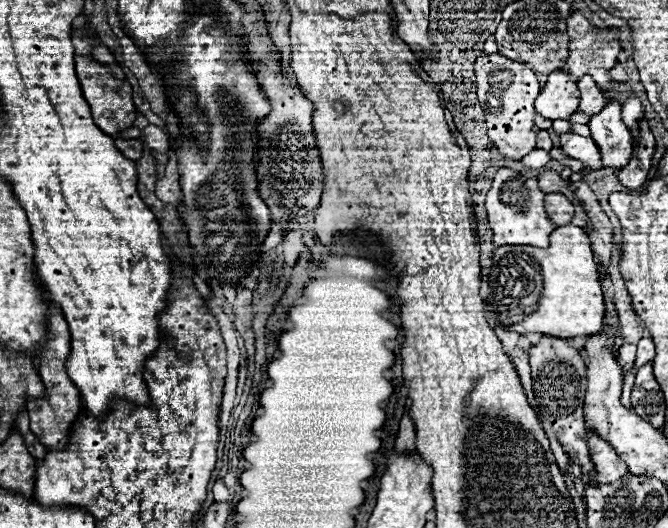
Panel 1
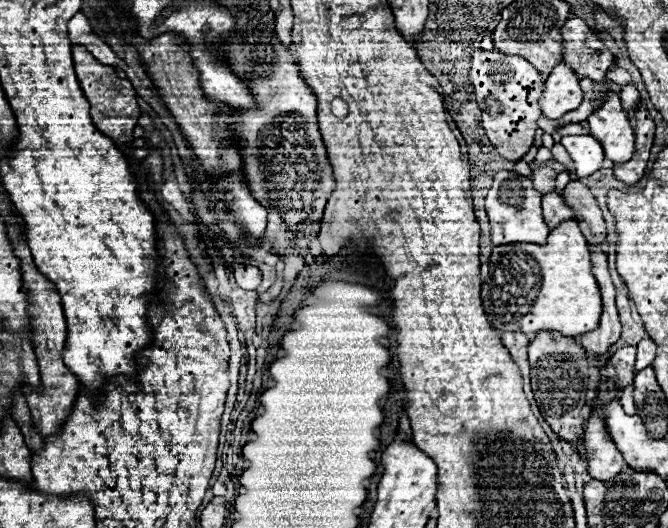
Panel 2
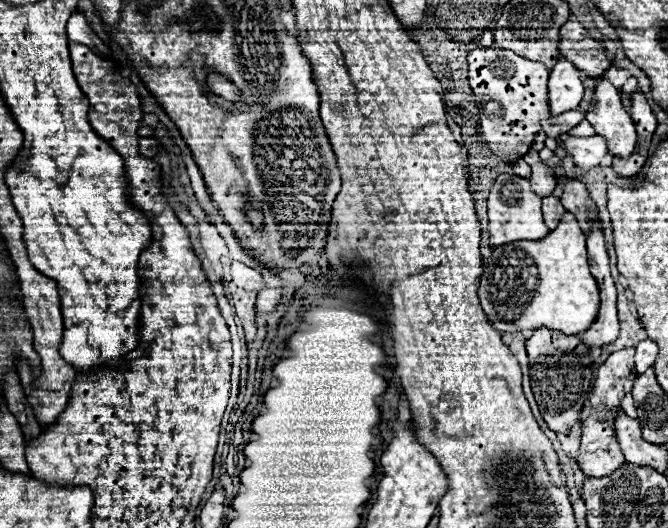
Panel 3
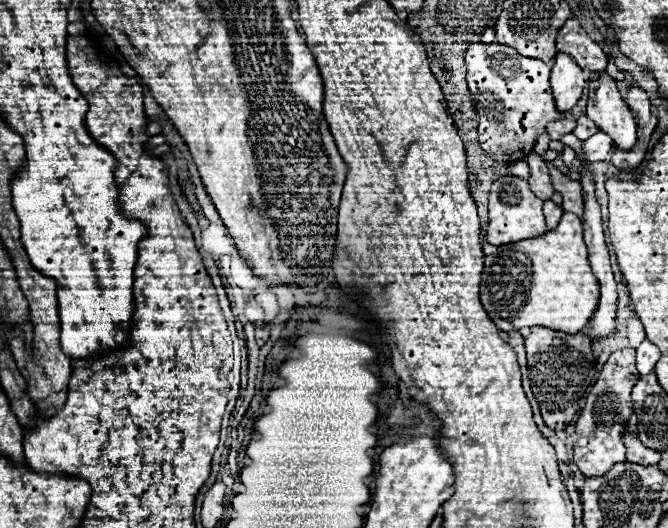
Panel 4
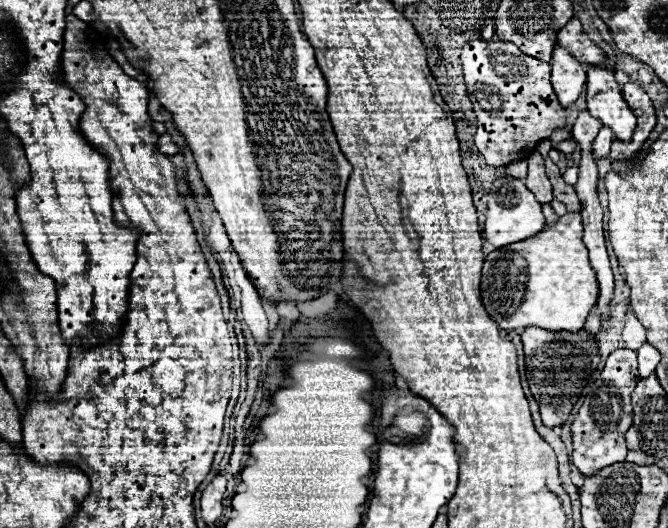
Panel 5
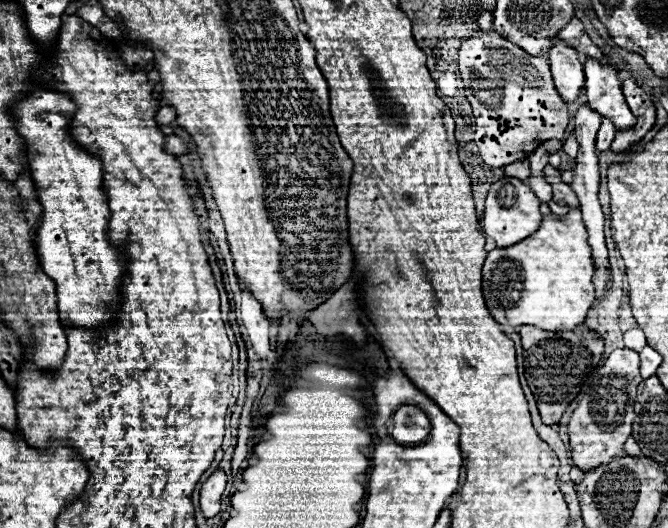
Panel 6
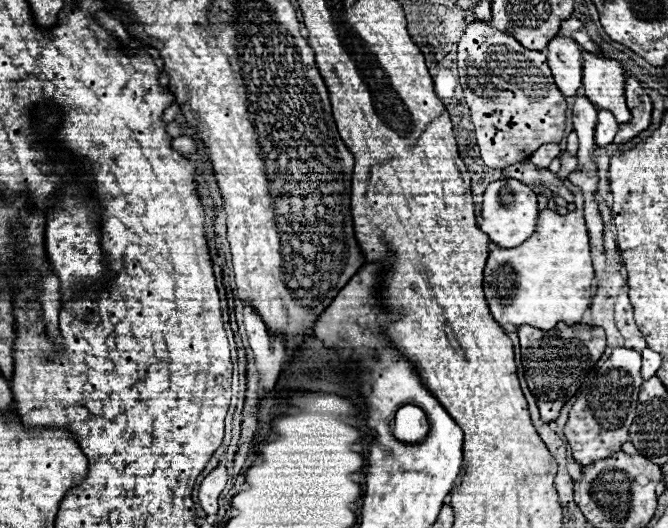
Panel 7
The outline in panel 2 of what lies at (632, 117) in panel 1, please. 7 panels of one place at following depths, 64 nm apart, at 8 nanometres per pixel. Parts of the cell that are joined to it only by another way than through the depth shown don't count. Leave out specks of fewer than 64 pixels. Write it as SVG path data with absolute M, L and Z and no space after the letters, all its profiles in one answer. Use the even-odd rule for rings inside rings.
M634 84L624 86L620 98L622 98L622 108L624 108L626 114L632 118L634 112L636 112L636 108L640 106L640 94L638 94L638 90L634 88Z

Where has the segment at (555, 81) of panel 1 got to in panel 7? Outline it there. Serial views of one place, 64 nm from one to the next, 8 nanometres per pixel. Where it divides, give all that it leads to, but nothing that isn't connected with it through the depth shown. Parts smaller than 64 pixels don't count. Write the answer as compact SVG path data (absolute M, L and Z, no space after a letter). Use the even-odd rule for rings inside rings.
M556 36L548 44L548 66L556 80L556 86L564 96L576 96L582 86L582 62L580 48L574 40Z

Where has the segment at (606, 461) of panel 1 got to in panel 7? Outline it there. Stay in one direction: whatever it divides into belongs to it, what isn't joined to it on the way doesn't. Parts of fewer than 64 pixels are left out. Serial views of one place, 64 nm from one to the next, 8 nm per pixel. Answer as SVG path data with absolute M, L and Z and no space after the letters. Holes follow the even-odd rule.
M614 348L610 358L594 372L590 384L586 384L586 390L574 402L564 426L572 458L578 464L588 466L622 450L622 444L628 440L628 428L636 418L636 398L642 382L640 354L630 348Z

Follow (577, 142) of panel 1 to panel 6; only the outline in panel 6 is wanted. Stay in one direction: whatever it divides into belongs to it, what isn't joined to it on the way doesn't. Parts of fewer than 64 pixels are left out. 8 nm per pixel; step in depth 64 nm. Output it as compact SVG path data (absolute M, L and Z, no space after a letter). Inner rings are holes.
M604 118L604 120L602 120L602 126L600 126L600 130L598 130L598 136L596 136L596 150L598 150L598 152L608 150L610 144L612 144L612 140L614 140L614 134L616 134L614 124Z

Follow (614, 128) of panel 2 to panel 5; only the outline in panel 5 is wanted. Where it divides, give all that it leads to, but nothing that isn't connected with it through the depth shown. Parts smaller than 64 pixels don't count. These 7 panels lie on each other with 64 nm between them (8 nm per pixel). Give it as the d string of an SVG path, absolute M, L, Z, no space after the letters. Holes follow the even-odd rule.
M588 68L588 112L596 116L604 126L612 128L614 136L622 142L632 140L636 128L636 116L622 98L620 86L614 80L614 72L604 68Z

